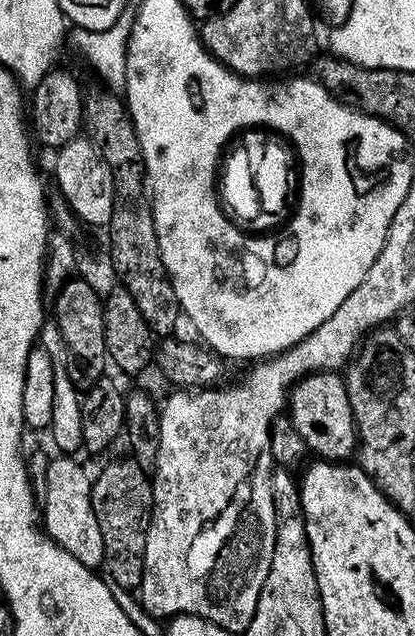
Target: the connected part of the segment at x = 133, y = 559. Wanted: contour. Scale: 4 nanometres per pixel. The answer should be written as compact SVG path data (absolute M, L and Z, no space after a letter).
M130 457L105 464L103 472L99 476L96 474L91 484L91 504L97 525L101 525L102 570L107 571L106 578L116 588L124 587L134 592L143 581L145 541L151 524L151 513L155 510L155 492L148 472L143 471L141 465L137 465L137 461Z

